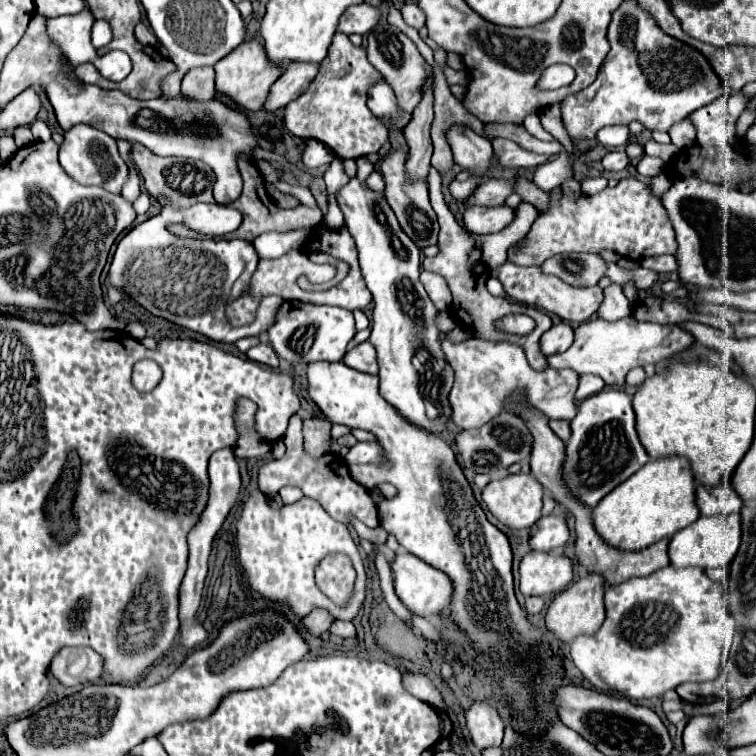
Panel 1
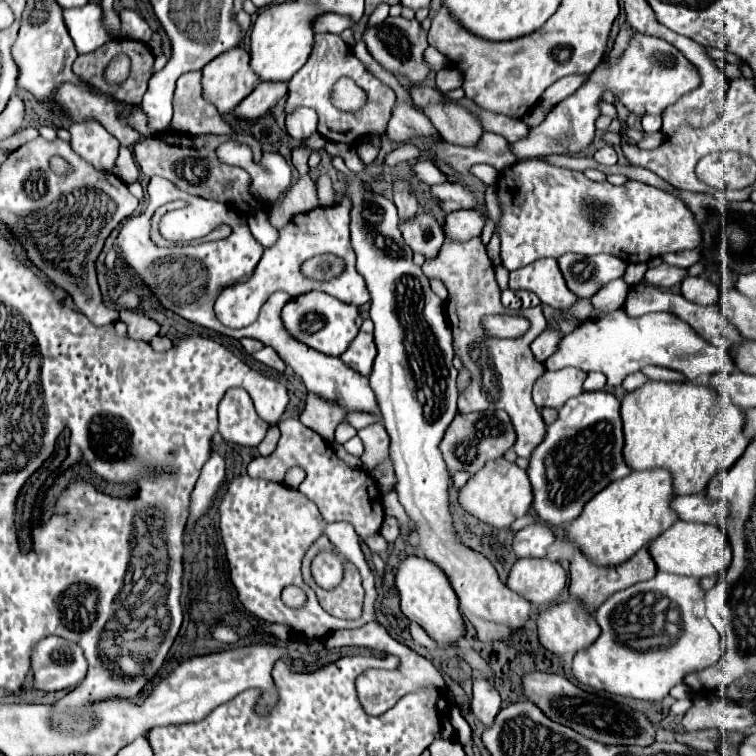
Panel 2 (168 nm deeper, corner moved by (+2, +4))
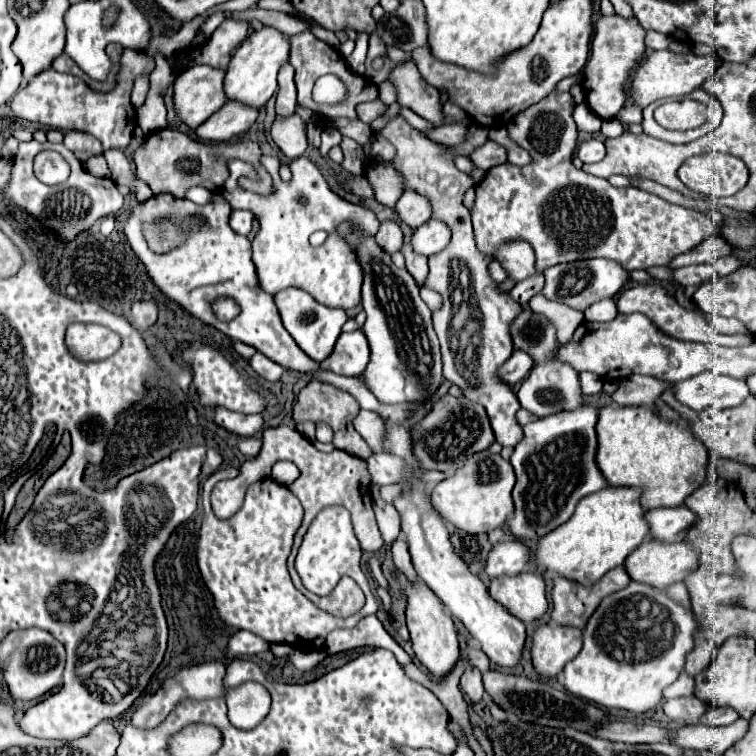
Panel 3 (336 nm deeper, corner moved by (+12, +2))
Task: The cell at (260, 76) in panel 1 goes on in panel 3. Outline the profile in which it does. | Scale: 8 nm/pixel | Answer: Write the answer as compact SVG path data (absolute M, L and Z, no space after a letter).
M192 66L174 80L174 112L176 116L188 126L188 128L198 128L202 122L206 122L216 110L220 110L226 104L226 94L224 94L224 70L212 68L212 66Z

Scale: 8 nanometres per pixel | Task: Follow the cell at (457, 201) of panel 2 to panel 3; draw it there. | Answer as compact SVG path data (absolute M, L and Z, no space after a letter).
M404 192L402 198L396 202L394 212L398 214L398 220L408 228L418 228L420 224L428 222L432 214L430 202L416 192Z

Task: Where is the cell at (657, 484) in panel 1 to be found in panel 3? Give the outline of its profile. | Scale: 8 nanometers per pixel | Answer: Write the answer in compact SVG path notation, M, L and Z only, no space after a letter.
M604 488L596 496L586 496L576 508L576 516L538 540L534 562L538 570L552 570L576 584L592 586L608 570L622 566L626 556L648 536L638 488Z

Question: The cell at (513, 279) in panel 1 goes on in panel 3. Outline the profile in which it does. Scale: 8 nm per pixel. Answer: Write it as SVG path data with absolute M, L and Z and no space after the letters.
M508 240L508 244L500 244L494 258L508 270L508 274L514 282L520 282L520 280L536 274L534 250L526 242Z

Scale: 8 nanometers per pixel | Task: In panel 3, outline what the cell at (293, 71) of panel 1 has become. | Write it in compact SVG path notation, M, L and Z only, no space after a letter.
M226 102L216 114L210 116L204 124L200 124L194 132L198 140L204 142L226 142L232 136L238 136L240 132L246 132L258 118L258 110L236 104L236 102Z

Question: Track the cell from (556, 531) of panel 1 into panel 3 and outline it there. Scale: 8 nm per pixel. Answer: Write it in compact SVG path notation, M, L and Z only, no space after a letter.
M504 538L490 550L488 560L484 564L484 572L490 578L512 576L520 574L526 568L526 564L528 564L526 546L516 538Z

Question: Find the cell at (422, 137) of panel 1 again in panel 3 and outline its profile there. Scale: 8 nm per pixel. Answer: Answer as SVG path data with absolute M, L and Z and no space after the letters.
M386 220L380 224L380 230L376 234L376 244L384 248L384 252L392 254L402 248L402 228L396 220Z

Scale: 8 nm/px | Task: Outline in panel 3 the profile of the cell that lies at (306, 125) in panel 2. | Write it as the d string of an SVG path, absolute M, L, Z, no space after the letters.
M284 64L278 72L278 98L276 98L276 114L280 118L294 114L296 108L296 84L294 84L294 68L292 64Z

